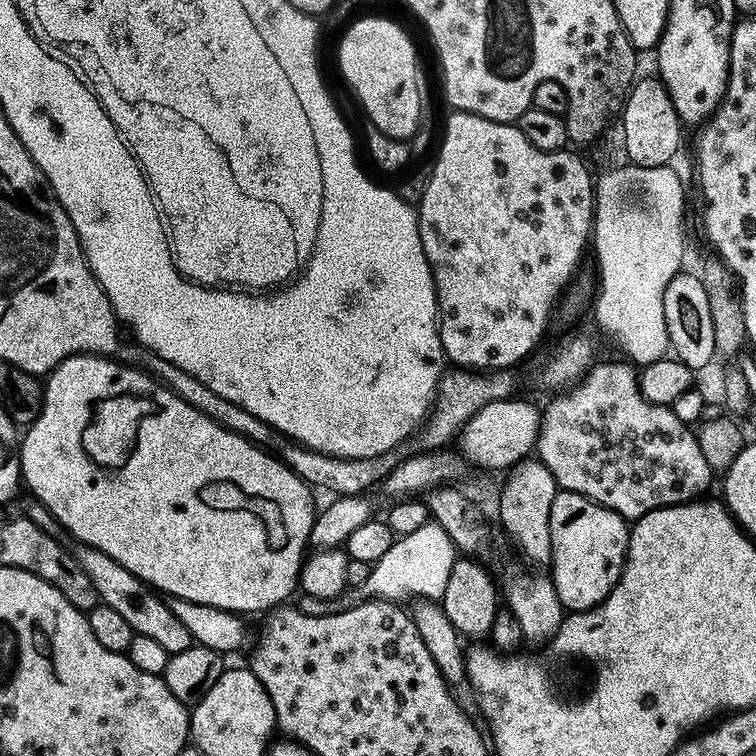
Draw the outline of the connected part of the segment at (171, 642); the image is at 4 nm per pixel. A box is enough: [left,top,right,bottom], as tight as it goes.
[74,543,194,654]

